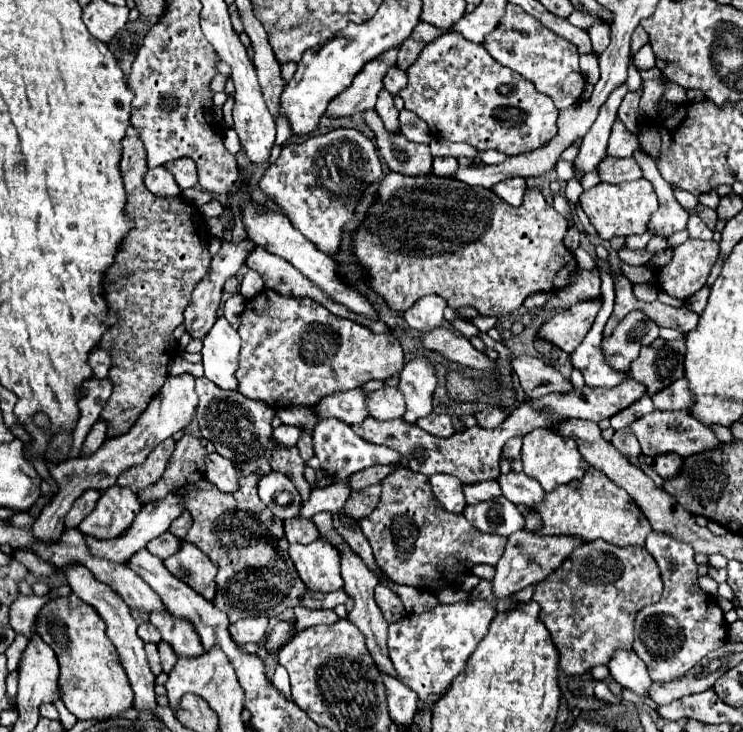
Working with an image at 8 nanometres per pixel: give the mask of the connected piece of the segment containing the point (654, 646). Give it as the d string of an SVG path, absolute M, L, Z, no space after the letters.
M651 533L645 541L645 549L657 559L663 577L661 601L649 605L637 613L633 651L645 661L647 671L655 683L671 683L685 677L707 653L727 643L727 621L715 597L705 595L697 585L697 563L693 561L693 549L671 541L665 533Z

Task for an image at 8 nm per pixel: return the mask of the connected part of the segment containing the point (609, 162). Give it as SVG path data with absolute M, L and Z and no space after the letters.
M607 155L605 161L601 161L597 171L599 171L599 179L605 181L605 183L633 181L633 179L639 179L643 175L633 157L617 159L617 157L611 157L611 155Z

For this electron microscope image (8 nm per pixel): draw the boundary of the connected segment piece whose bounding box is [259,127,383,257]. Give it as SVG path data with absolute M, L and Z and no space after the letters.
M333 129L323 135L313 135L303 143L285 145L275 163L271 163L259 181L259 189L289 217L295 229L303 233L317 249L335 257L343 241L343 227L355 217L355 207L363 199L363 191L383 179L379 149L373 139L357 129Z

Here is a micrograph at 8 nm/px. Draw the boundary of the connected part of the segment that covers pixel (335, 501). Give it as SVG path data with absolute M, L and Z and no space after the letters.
M349 479L335 481L335 483L327 485L327 487L323 487L323 489L321 487L313 489L309 501L303 501L299 517L311 519L319 511L329 511L329 513L337 515L345 527L357 527L357 521L353 517L347 517L345 509L343 509L343 505L349 499L349 495L351 495Z

